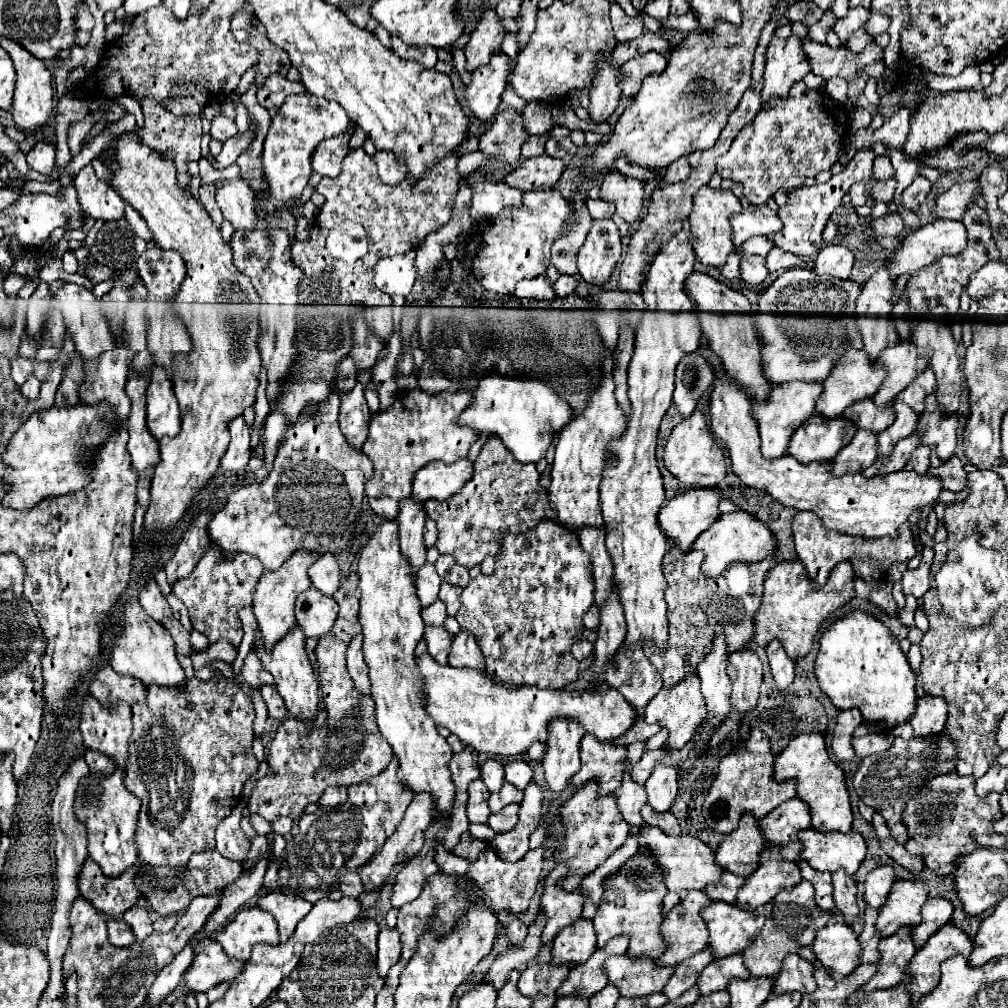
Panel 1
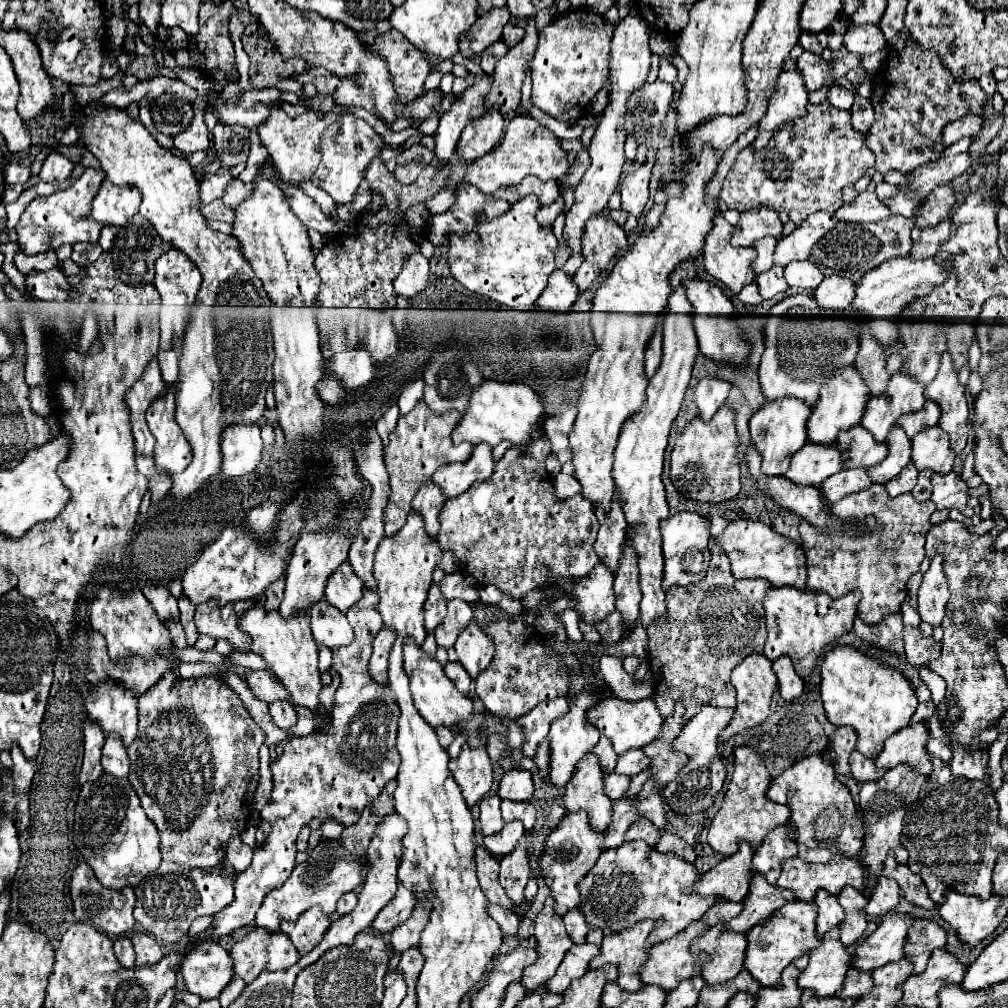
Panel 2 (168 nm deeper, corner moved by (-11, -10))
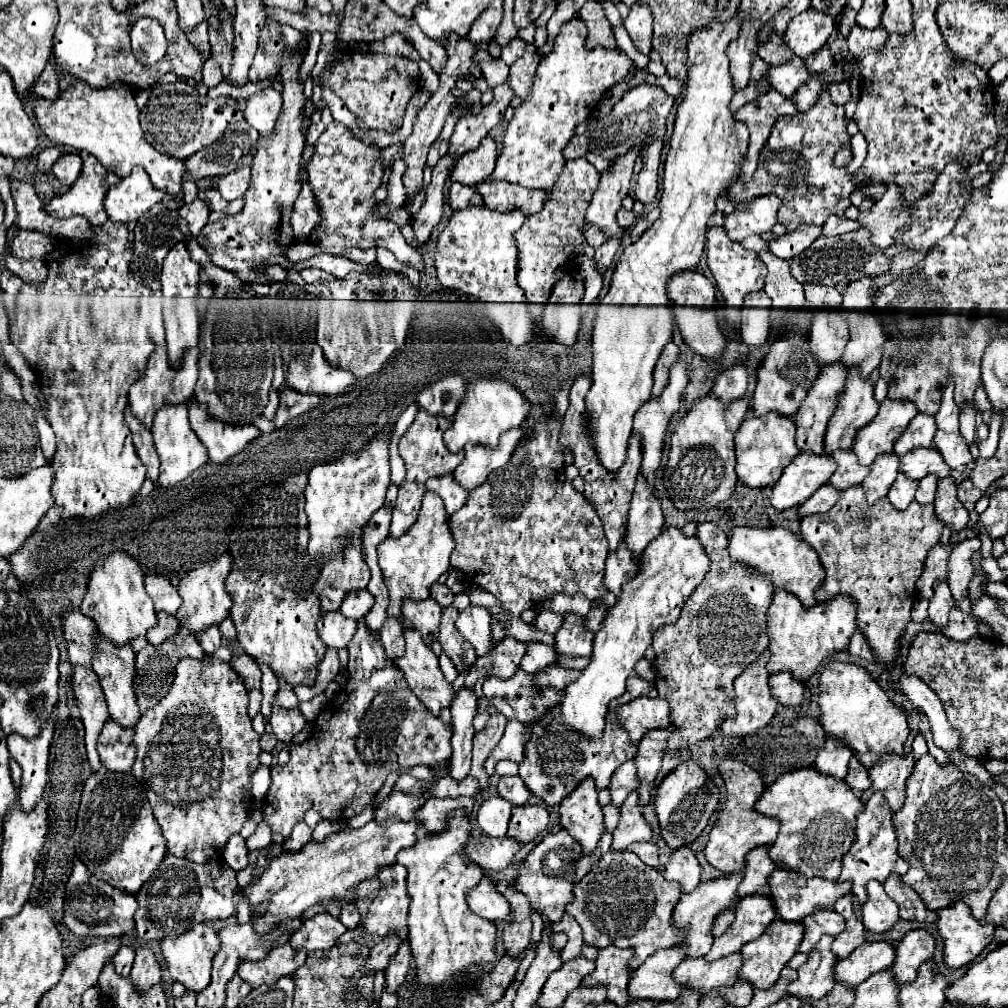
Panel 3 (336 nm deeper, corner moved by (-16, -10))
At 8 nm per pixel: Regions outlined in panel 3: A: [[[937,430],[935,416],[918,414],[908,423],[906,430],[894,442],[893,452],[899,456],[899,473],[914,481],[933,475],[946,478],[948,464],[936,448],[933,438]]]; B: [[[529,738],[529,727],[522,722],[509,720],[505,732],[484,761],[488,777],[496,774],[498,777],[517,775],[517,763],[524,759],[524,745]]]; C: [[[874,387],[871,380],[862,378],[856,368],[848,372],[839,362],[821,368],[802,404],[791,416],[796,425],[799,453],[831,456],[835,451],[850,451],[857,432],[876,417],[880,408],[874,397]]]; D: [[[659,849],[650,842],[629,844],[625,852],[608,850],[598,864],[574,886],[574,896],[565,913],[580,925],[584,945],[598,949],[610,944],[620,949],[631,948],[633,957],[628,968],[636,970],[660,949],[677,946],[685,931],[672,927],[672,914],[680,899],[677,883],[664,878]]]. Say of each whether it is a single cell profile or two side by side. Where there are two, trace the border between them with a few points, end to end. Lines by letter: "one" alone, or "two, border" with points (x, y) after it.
A: two, border (932, 447), (920, 446), (912, 448), (899, 456)
B: two, border (517, 762), (504, 758), (494, 767), (495, 773)
C: two, border (848, 372), (843, 387), (836, 397), (835, 409), (827, 421), (823, 435), (823, 452)
D: two, border (627, 851), (635, 853), (647, 865), (661, 870)

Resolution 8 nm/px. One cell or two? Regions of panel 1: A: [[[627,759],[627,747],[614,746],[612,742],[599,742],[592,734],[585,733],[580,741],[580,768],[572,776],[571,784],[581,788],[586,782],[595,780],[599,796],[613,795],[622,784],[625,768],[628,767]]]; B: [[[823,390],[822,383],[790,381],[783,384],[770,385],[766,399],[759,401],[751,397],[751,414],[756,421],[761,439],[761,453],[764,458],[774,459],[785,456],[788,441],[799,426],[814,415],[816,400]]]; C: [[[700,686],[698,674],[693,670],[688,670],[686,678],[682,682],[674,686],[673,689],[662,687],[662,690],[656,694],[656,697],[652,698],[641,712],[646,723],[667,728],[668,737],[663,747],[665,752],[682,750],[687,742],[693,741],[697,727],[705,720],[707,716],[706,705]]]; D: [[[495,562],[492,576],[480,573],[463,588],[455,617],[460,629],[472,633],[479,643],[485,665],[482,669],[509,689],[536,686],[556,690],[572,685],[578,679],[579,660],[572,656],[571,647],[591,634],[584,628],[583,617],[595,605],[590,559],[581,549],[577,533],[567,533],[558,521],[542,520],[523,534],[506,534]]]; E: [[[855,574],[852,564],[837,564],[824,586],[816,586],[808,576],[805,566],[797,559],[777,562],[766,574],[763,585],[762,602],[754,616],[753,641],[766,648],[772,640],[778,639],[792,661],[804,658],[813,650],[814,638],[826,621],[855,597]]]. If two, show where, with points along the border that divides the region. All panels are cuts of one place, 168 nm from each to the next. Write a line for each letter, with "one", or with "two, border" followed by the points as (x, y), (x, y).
A: one
B: one
C: one
D: one
E: one

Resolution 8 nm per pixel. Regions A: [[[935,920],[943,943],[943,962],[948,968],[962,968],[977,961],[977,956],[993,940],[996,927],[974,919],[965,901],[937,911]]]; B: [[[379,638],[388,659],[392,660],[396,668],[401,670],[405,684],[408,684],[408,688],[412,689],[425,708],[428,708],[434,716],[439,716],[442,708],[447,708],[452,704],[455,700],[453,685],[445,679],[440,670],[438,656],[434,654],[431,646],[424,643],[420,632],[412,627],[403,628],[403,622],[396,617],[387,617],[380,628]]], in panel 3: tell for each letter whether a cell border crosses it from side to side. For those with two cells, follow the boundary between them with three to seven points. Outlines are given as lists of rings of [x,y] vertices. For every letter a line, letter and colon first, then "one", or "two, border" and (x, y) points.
A: one
B: two, border (405, 629), (402, 632), (404, 651), (393, 661)

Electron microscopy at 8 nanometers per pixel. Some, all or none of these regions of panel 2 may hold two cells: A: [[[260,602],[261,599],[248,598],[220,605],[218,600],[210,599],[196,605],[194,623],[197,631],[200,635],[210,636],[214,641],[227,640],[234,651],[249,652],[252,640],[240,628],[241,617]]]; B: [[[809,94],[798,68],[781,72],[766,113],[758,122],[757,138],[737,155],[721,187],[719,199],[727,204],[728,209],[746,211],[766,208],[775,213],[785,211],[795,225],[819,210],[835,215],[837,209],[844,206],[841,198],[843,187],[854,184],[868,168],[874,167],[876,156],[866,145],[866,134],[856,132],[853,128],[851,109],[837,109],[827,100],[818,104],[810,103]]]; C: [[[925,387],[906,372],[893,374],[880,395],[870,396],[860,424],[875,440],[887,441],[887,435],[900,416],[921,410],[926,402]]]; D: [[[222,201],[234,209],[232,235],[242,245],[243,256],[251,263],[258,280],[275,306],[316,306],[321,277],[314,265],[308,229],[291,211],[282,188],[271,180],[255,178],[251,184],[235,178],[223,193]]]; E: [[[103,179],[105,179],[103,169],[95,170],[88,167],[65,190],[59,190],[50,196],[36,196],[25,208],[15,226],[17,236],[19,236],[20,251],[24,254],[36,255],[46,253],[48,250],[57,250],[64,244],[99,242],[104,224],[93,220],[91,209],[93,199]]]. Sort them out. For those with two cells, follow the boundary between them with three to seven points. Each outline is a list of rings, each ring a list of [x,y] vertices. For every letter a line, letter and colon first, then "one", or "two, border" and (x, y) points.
A: one
B: two, border (809, 102), (806, 113), (783, 123), (764, 147), (758, 149), (751, 146)
C: one
D: two, border (252, 183), (253, 191), (250, 196), (234, 209)
E: one

